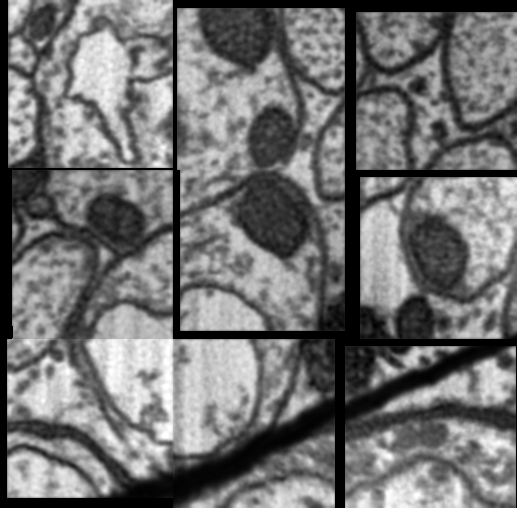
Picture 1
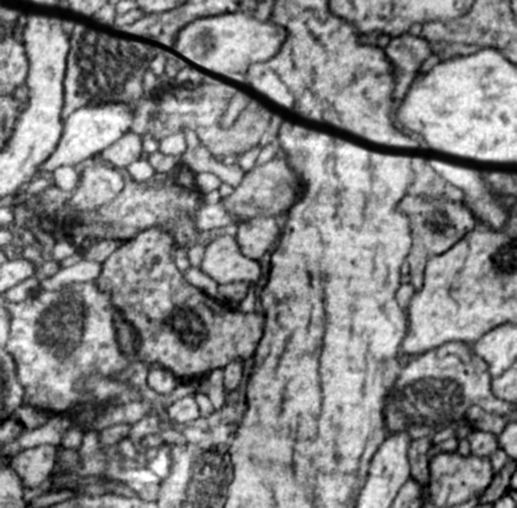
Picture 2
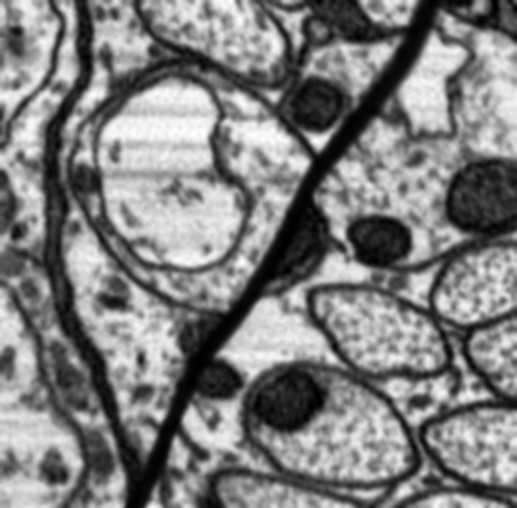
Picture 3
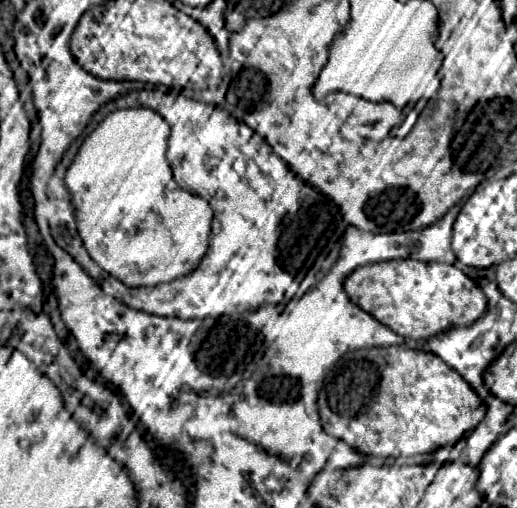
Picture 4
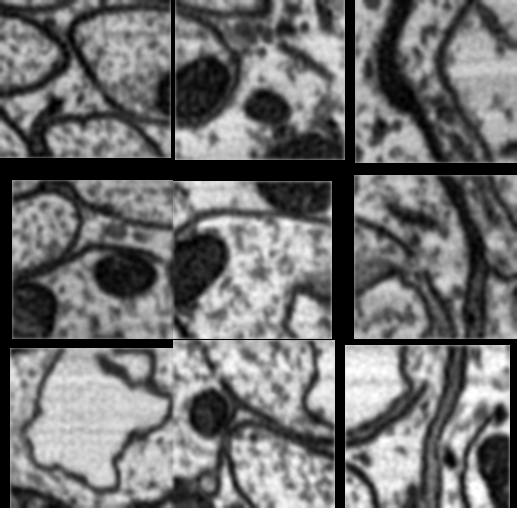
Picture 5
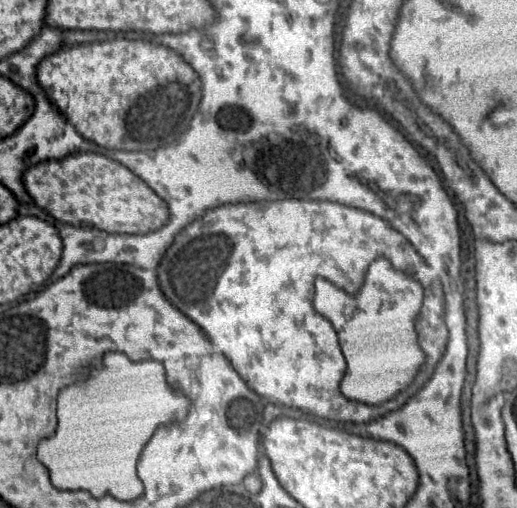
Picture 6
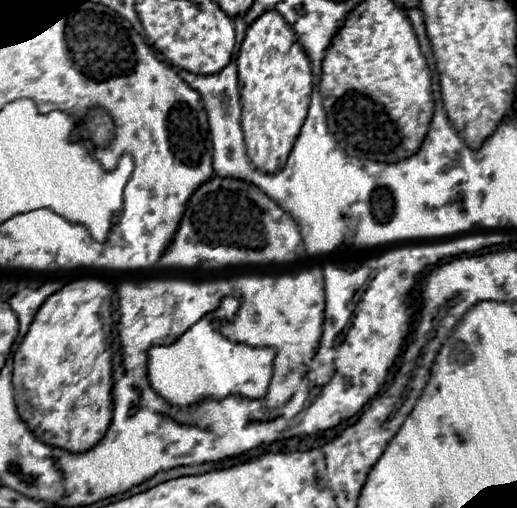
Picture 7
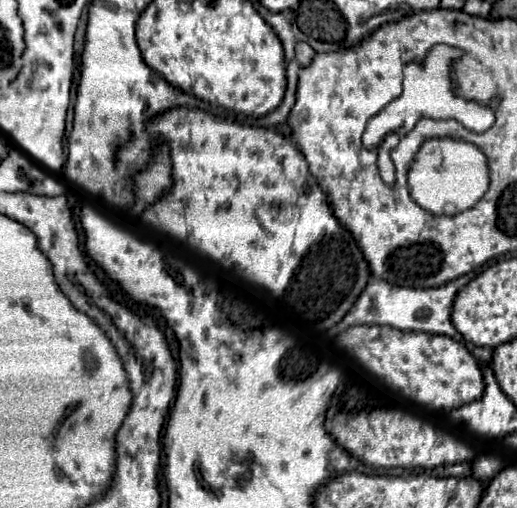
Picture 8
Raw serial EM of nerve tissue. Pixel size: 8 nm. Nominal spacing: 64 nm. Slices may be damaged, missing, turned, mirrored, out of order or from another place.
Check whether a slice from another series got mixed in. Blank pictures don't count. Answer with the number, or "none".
2

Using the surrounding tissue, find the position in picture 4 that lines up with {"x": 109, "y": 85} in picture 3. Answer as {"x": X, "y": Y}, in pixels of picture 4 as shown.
{"x": 60, "y": 132}

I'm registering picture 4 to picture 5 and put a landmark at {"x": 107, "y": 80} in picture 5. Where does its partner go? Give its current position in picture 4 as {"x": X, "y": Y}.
{"x": 446, "y": 370}

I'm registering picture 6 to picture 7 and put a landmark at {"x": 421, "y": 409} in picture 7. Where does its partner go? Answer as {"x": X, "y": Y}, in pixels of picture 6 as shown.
{"x": 464, "y": 140}

